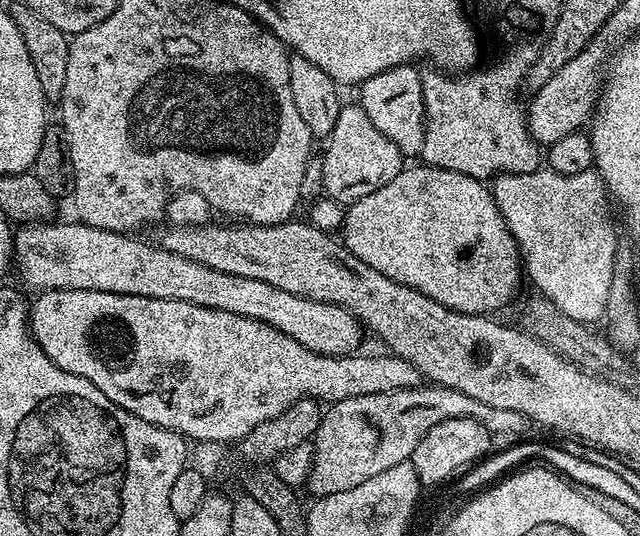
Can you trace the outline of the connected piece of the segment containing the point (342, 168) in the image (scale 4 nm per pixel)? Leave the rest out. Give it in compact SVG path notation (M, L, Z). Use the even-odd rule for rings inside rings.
M352 105L352 107L340 106L337 125L333 125L326 143L327 152L323 155L323 187L327 191L324 192L326 198L334 199L339 205L353 204L381 189L382 186L389 185L397 177L399 171L405 167L405 156L397 149L397 145L393 145L381 133L381 129L377 129L377 125L373 125L373 121L369 121L365 109L358 105Z

